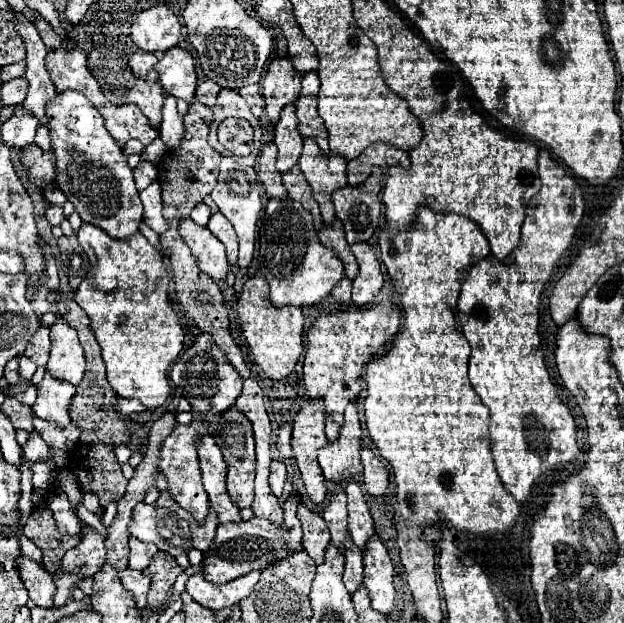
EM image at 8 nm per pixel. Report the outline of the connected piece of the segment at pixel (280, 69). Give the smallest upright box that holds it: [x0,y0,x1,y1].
[264,57,302,123]

